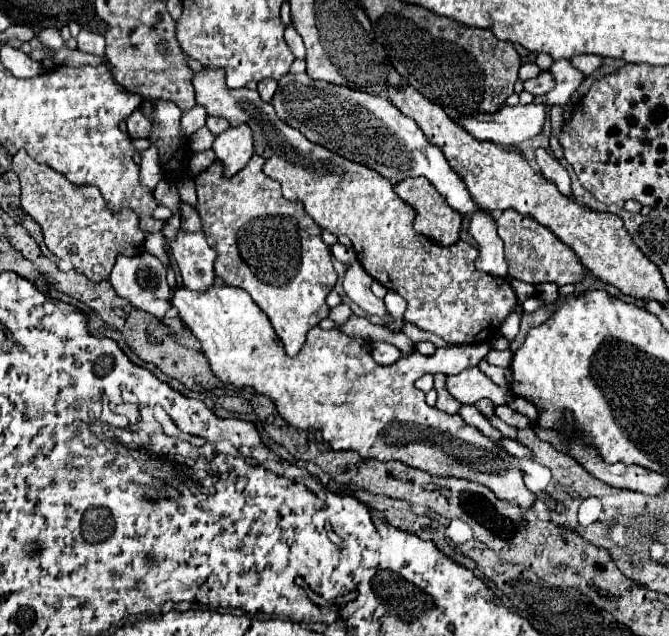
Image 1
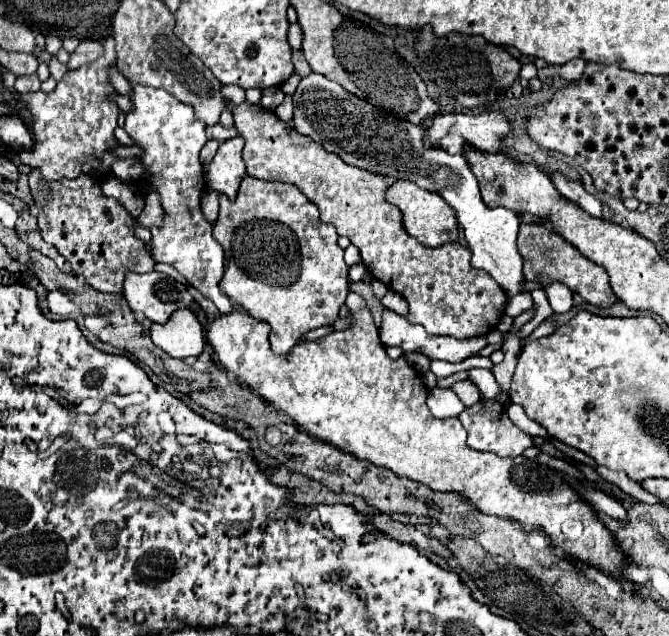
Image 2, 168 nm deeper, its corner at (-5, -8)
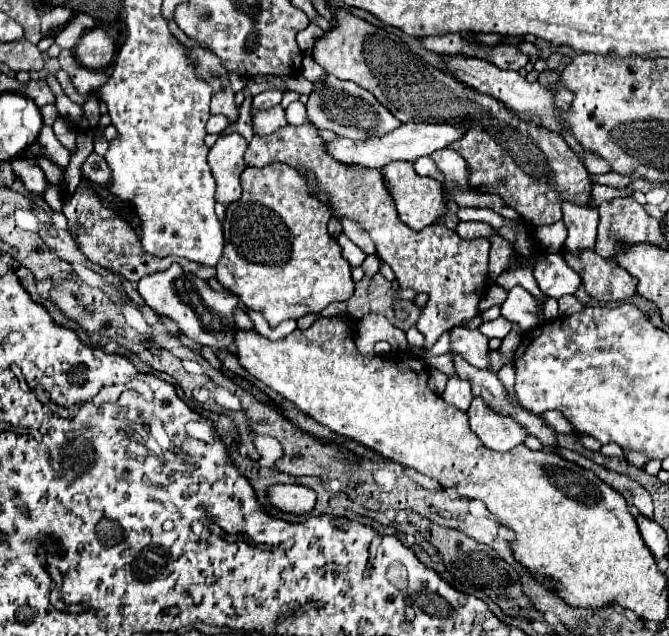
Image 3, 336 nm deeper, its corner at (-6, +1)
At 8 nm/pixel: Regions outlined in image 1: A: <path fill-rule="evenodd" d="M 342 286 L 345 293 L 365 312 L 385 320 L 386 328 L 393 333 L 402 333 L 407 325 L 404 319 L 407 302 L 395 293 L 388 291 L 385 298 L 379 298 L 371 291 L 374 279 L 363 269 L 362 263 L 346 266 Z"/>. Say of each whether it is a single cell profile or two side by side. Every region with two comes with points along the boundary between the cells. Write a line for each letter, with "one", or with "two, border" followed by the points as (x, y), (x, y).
A: two, border (384, 298), (386, 308), (395, 317), (403, 318)

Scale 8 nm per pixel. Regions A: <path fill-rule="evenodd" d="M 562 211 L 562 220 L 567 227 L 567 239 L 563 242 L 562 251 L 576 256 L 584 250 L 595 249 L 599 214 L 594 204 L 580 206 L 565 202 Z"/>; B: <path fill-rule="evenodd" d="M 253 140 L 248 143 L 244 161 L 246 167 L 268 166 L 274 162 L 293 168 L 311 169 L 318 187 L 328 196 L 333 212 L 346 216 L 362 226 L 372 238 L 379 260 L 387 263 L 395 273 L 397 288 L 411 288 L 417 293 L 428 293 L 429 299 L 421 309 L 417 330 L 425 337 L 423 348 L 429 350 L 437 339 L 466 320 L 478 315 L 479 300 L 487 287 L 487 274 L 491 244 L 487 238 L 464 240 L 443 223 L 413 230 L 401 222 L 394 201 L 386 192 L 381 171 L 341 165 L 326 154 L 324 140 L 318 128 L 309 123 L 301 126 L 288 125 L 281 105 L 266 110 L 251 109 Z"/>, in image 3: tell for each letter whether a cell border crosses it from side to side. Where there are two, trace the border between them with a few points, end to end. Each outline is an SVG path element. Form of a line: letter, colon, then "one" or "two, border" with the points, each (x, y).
A: one
B: two, border (288, 125), (283, 125), (265, 135), (254, 135)

